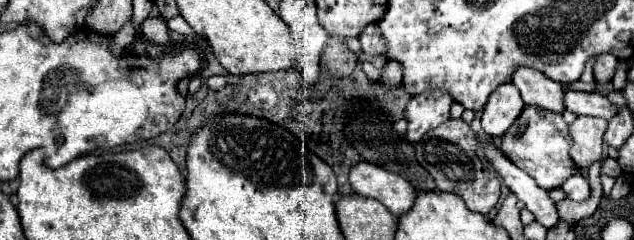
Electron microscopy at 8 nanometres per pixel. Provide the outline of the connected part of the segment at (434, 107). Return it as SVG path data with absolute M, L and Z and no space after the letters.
M423 92L413 96L405 110L405 118L409 120L407 128L407 140L417 142L421 136L439 124L443 124L449 118L449 106L451 106L451 96L447 92Z

